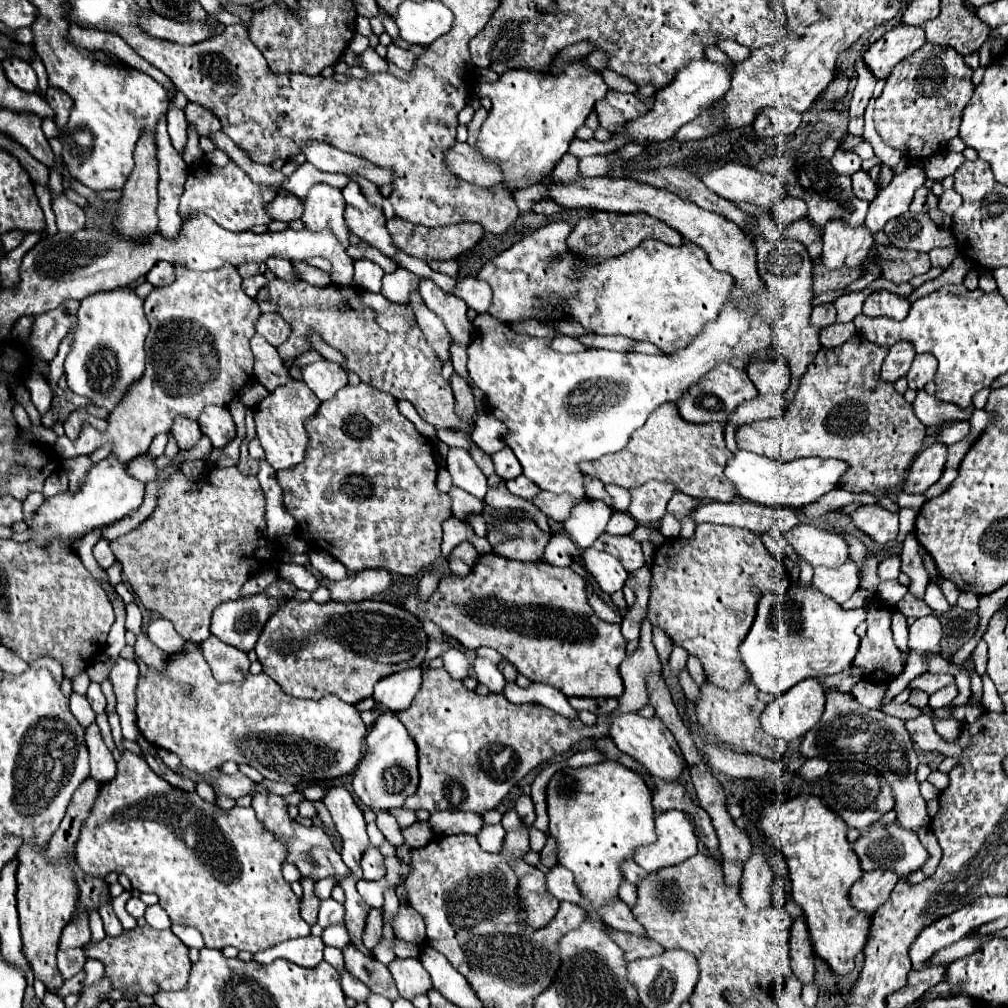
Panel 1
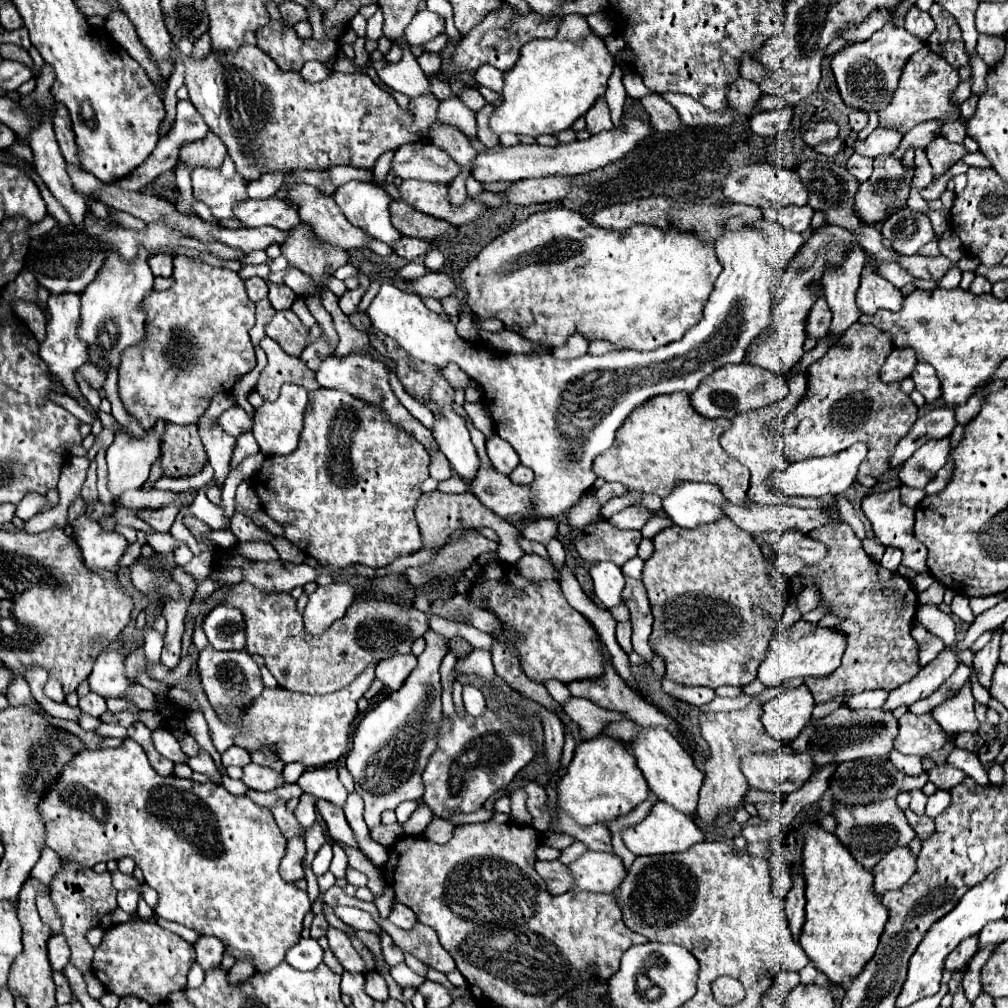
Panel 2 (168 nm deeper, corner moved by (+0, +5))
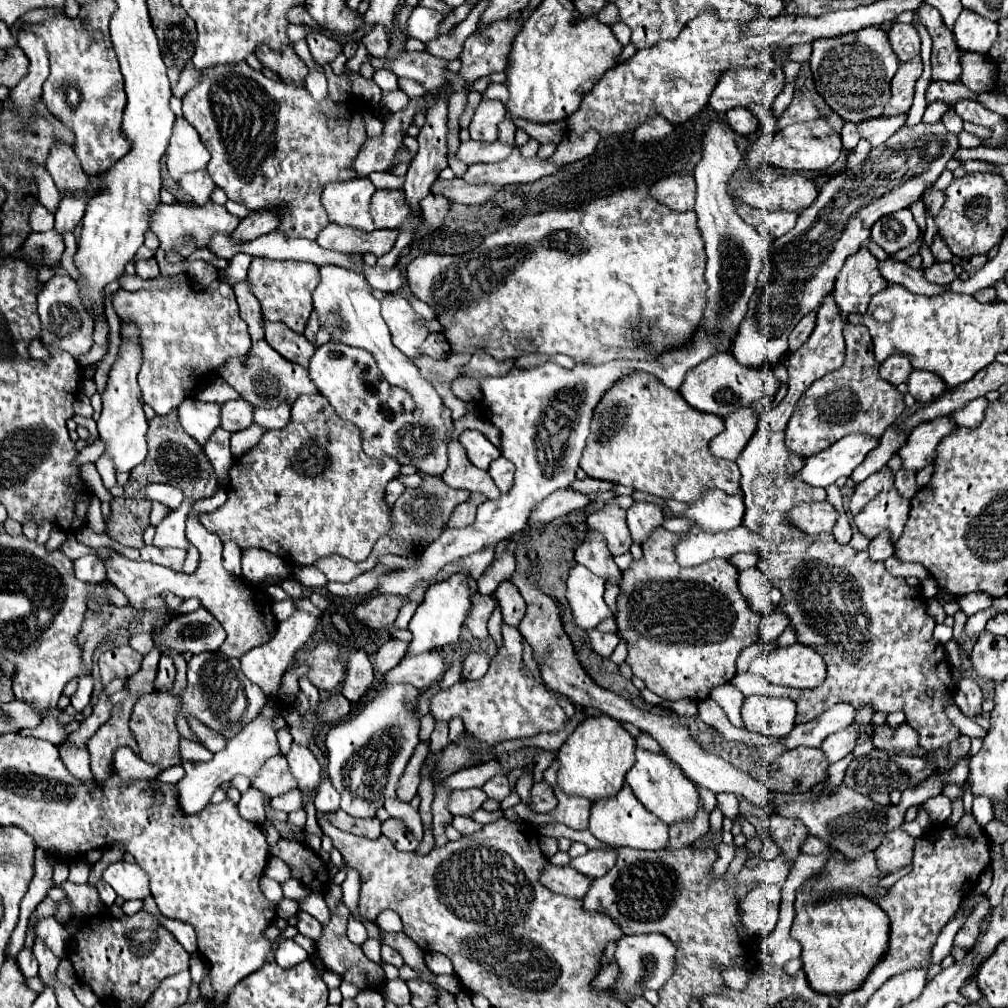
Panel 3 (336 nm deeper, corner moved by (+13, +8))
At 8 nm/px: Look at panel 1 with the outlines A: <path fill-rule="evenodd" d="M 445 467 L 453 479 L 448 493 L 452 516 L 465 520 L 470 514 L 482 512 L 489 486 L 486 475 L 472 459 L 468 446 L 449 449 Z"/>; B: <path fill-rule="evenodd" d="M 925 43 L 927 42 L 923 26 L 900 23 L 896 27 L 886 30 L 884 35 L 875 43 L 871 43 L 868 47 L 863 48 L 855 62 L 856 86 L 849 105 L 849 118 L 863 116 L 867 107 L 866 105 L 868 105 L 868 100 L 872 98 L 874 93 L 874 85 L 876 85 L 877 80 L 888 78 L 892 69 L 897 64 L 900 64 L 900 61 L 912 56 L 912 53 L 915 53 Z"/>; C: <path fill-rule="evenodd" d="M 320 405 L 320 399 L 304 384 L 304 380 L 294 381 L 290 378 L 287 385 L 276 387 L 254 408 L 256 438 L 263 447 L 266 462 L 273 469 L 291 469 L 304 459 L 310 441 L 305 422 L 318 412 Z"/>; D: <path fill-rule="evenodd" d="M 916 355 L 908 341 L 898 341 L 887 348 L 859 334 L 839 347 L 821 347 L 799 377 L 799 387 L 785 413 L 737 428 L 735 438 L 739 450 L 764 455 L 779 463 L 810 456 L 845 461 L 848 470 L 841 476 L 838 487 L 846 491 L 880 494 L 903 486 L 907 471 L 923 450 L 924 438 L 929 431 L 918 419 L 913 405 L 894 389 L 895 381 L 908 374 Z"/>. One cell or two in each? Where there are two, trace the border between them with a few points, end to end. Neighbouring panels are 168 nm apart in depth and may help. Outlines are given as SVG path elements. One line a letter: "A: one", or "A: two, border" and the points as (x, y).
A: two, border (453, 486), (455, 485), (469, 492), (474, 497), (483, 500)
B: two, border (867, 47), (862, 57), (864, 63), (877, 79)
C: one
D: two, border (889, 348), (882, 361), (879, 376), (893, 384)

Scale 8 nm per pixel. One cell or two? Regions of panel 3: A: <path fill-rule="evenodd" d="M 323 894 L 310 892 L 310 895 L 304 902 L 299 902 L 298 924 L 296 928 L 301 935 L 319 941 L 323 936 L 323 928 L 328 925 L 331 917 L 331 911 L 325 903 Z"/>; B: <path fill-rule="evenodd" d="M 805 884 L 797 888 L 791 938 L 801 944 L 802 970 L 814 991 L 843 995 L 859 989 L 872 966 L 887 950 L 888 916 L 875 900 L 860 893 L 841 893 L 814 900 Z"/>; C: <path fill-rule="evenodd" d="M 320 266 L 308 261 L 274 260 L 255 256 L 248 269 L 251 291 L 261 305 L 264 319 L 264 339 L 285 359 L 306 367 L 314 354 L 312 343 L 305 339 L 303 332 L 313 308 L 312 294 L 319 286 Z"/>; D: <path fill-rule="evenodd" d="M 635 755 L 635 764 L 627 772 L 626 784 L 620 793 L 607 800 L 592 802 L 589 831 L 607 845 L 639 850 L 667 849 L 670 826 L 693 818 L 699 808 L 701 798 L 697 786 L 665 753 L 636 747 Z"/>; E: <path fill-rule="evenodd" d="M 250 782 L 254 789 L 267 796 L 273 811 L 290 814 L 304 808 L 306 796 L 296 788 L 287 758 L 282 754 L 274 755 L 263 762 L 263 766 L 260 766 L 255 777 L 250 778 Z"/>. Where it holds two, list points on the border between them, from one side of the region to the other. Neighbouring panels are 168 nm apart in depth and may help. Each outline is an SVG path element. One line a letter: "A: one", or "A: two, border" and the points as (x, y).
A: two, border (300, 910), (305, 910), (320, 924), (324, 925)
B: one
C: two, border (264, 320), (282, 321), (302, 334)
D: two, border (626, 783), (634, 796), (669, 826)
E: two, border (295, 788), (281, 794), (268, 799)

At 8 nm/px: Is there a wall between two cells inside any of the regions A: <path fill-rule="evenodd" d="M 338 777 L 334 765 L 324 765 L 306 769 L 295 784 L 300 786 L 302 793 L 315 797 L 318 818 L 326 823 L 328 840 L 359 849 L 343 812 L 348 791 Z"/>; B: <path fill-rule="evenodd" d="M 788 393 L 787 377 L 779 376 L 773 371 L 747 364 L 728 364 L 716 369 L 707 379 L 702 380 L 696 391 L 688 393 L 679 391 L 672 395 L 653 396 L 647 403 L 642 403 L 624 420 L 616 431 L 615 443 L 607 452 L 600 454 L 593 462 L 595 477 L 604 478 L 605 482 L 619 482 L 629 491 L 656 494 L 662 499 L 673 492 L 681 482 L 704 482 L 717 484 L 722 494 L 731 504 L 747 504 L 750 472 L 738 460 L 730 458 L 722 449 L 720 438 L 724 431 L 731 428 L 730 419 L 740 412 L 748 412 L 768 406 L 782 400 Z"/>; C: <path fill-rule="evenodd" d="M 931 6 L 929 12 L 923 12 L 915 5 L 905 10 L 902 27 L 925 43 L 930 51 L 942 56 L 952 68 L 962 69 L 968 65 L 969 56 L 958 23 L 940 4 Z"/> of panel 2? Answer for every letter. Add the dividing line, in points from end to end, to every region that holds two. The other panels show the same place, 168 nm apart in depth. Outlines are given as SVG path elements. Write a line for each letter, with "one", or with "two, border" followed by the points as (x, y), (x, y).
A: two, border (315, 799), (321, 798), (342, 807)
B: two, border (690, 395), (689, 402), (701, 415), (709, 418), (727, 417), (729, 419)
C: two, border (929, 12), (934, 23), (934, 29), (926, 43)

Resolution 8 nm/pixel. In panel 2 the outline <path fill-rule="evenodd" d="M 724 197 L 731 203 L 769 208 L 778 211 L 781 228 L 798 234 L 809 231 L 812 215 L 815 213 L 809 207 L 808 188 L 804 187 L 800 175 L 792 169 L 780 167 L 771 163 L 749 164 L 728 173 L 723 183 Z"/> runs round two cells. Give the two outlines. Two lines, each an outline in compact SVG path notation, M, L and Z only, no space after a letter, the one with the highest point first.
M771 163L749 164L728 173L723 183L724 197L731 203L769 208L780 211L786 206L809 205L808 188L804 187L800 175L792 169Z
M786 206L778 211L778 220L781 228L790 230L798 234L809 231L812 215L815 213L813 208L807 206Z

